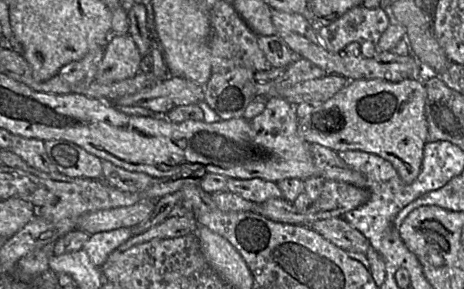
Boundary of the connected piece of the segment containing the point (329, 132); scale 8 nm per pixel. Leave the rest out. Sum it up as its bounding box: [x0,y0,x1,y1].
[298,78,428,184]

